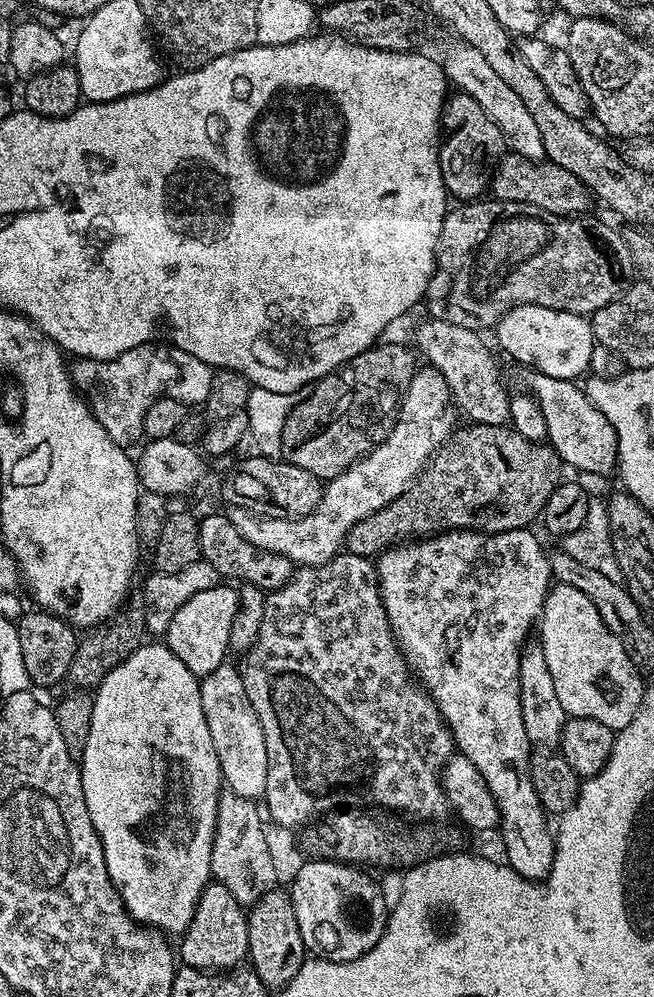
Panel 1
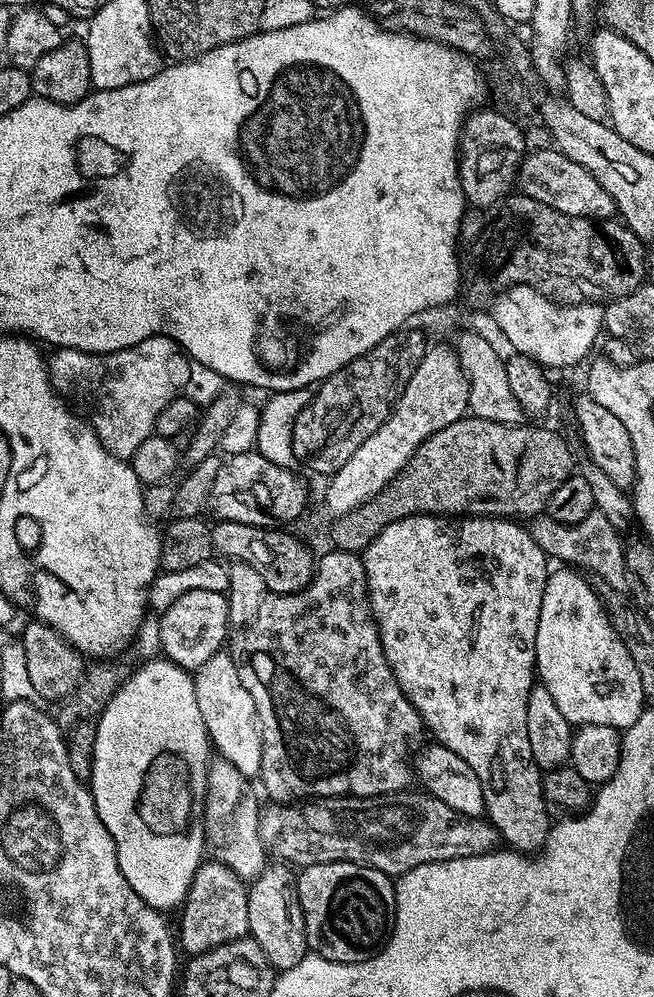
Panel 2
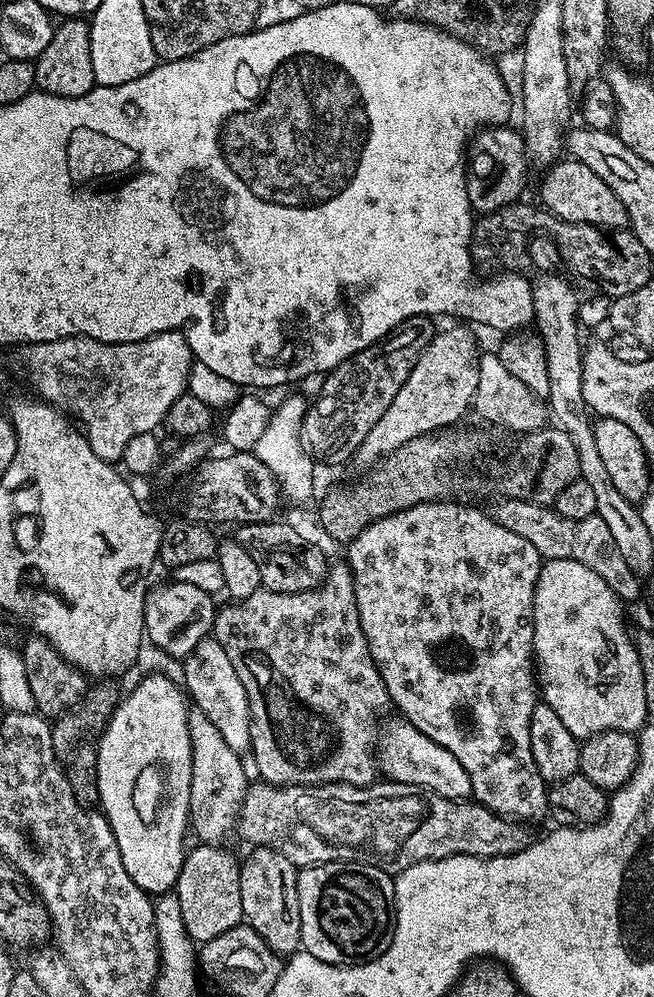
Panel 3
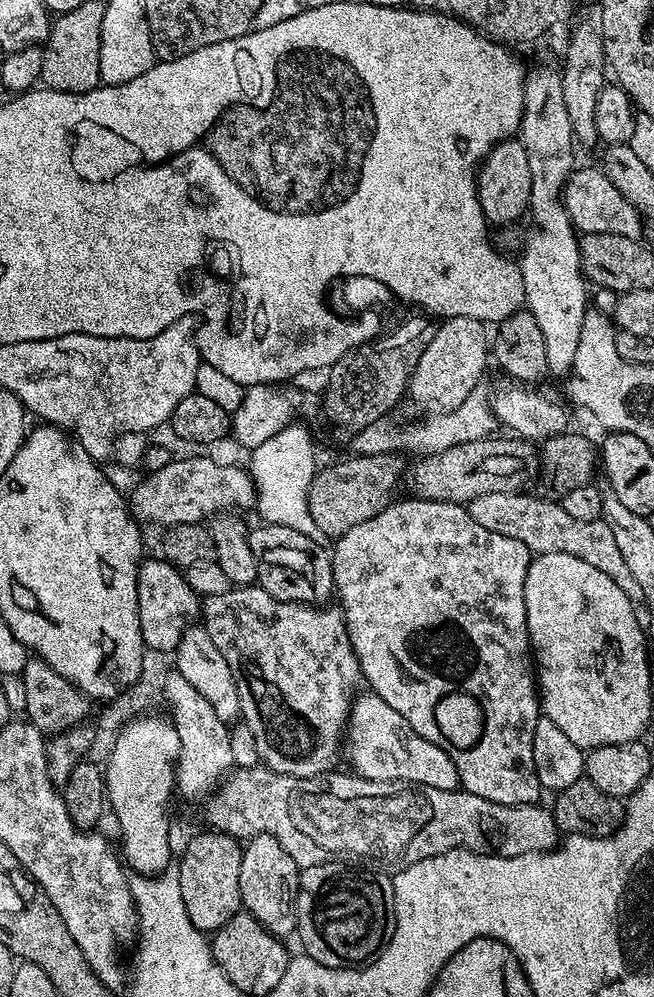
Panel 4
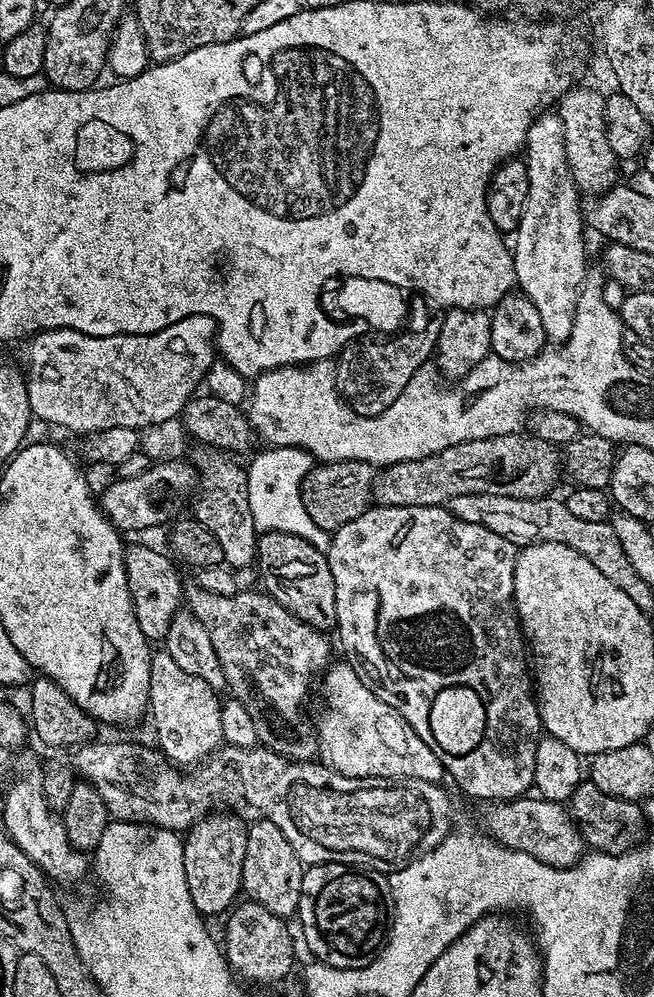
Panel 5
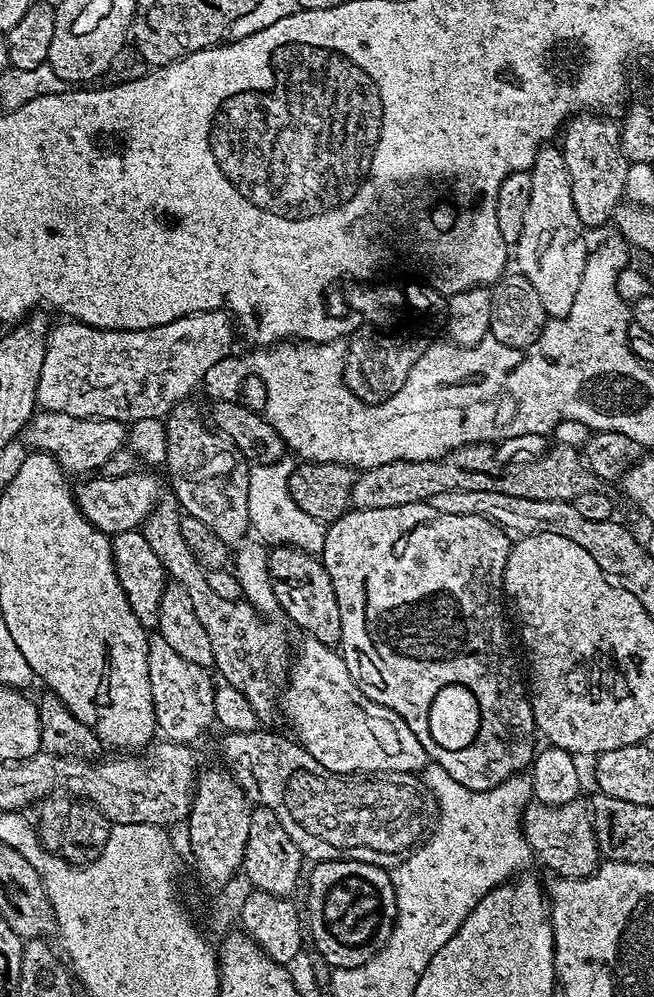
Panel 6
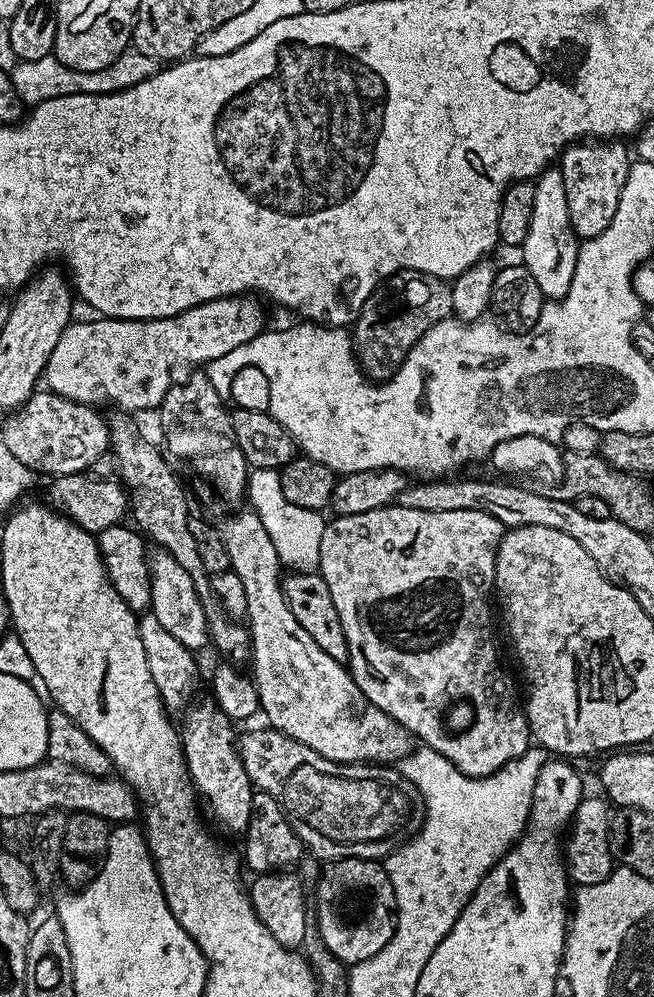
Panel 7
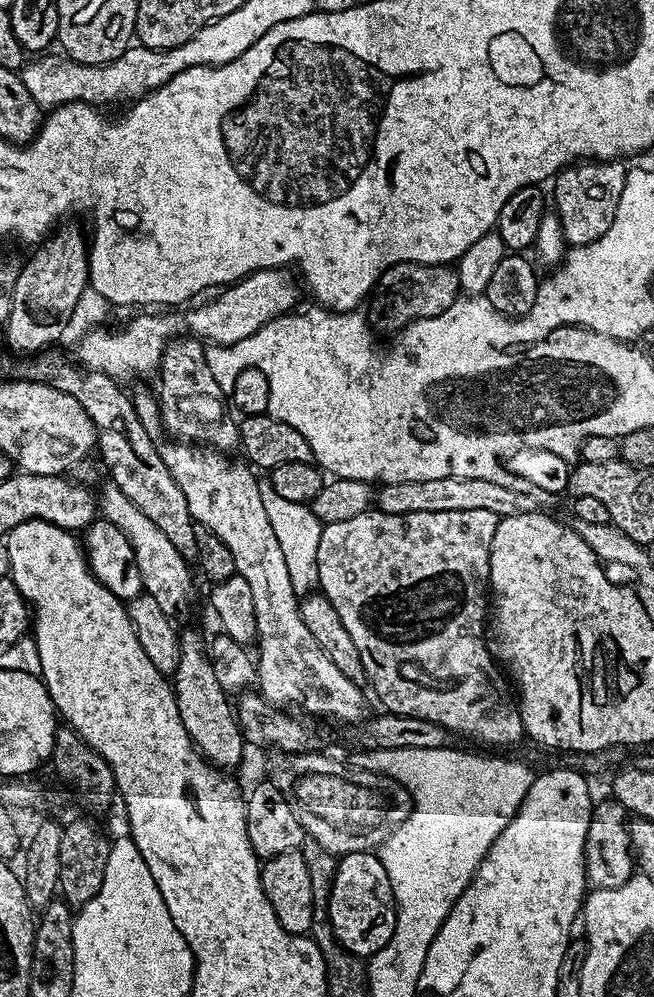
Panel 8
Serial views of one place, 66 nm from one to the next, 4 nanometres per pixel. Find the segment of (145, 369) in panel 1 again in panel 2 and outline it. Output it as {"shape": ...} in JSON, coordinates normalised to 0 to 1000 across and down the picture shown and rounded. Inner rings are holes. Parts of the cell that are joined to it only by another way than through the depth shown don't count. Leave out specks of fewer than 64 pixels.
{"shape":[[[231,337],[203,349],[179,353],[127,353],[118,349],[89,349],[78,355],[81,357],[75,356],[70,364],[81,389],[99,402],[109,403],[127,414],[153,440],[154,447],[174,459],[193,462],[200,462],[205,451],[211,451],[211,447],[217,447],[217,443],[223,443],[223,439],[237,434],[242,415],[248,415],[257,404],[280,394],[291,364],[281,350],[257,337]]]}

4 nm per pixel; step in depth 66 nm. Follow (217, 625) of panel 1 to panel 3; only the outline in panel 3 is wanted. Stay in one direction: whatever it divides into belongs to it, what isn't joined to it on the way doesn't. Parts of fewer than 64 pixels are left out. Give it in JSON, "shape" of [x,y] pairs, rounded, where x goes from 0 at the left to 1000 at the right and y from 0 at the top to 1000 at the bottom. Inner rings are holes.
{"shape":[[[274,584],[225,591],[220,600],[220,637],[225,645],[246,650],[257,658],[280,660],[298,654],[303,644],[320,641],[324,625],[330,622],[332,607],[324,607],[326,595],[303,592]]]}

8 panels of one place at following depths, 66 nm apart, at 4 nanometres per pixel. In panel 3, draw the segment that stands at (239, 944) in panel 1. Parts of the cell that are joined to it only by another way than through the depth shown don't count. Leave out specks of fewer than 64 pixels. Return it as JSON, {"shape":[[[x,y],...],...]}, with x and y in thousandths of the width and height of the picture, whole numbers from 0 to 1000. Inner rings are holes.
{"shape":[[[300,849],[278,865],[266,897],[278,913],[284,937],[301,948],[320,947],[336,937],[346,937],[373,923],[370,893],[367,892],[367,867],[343,849]]]}

